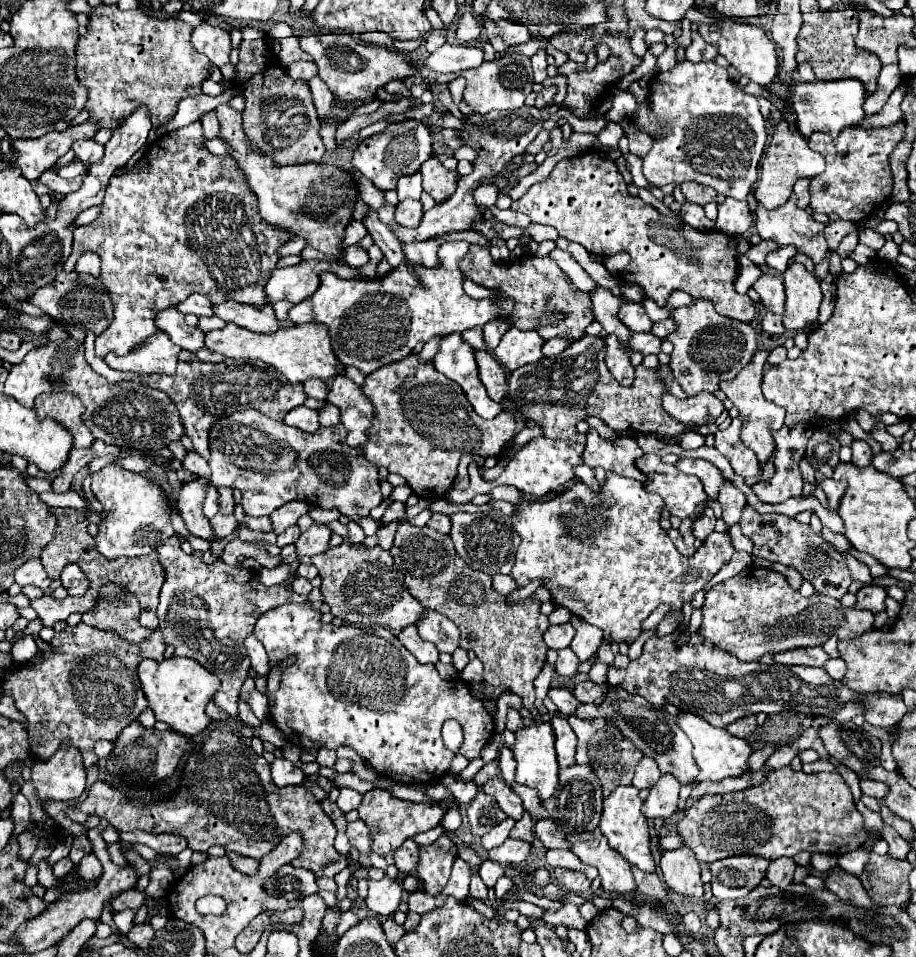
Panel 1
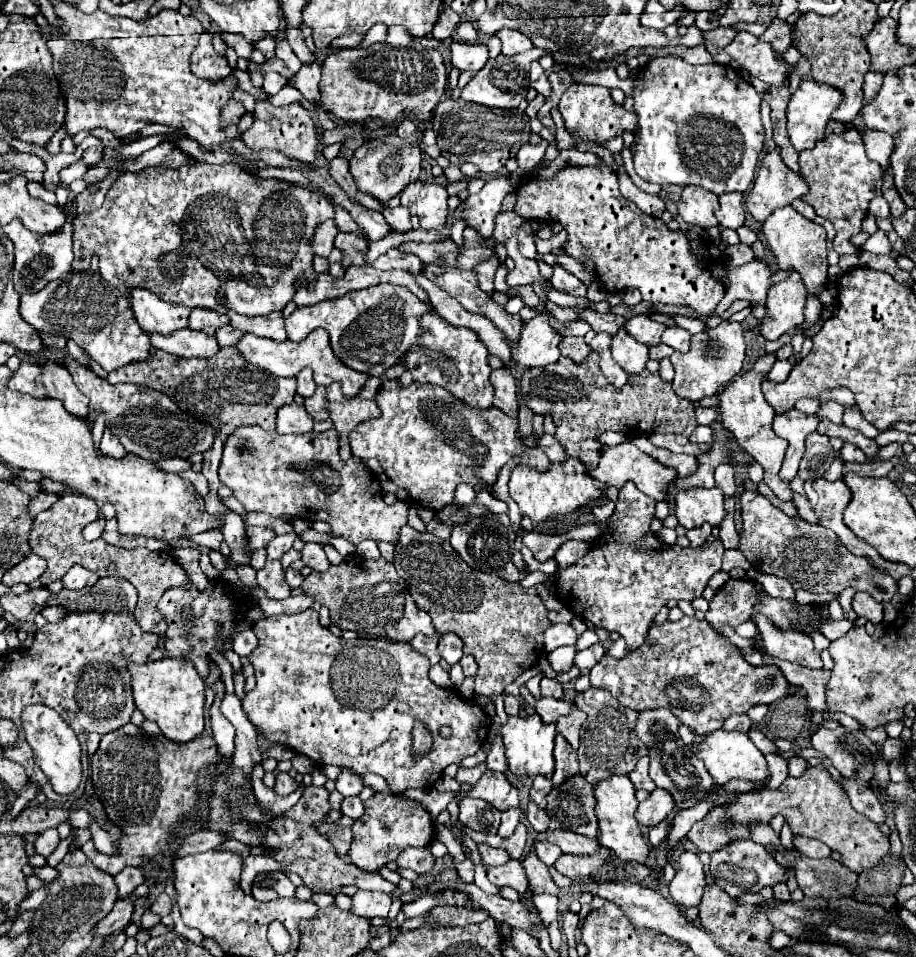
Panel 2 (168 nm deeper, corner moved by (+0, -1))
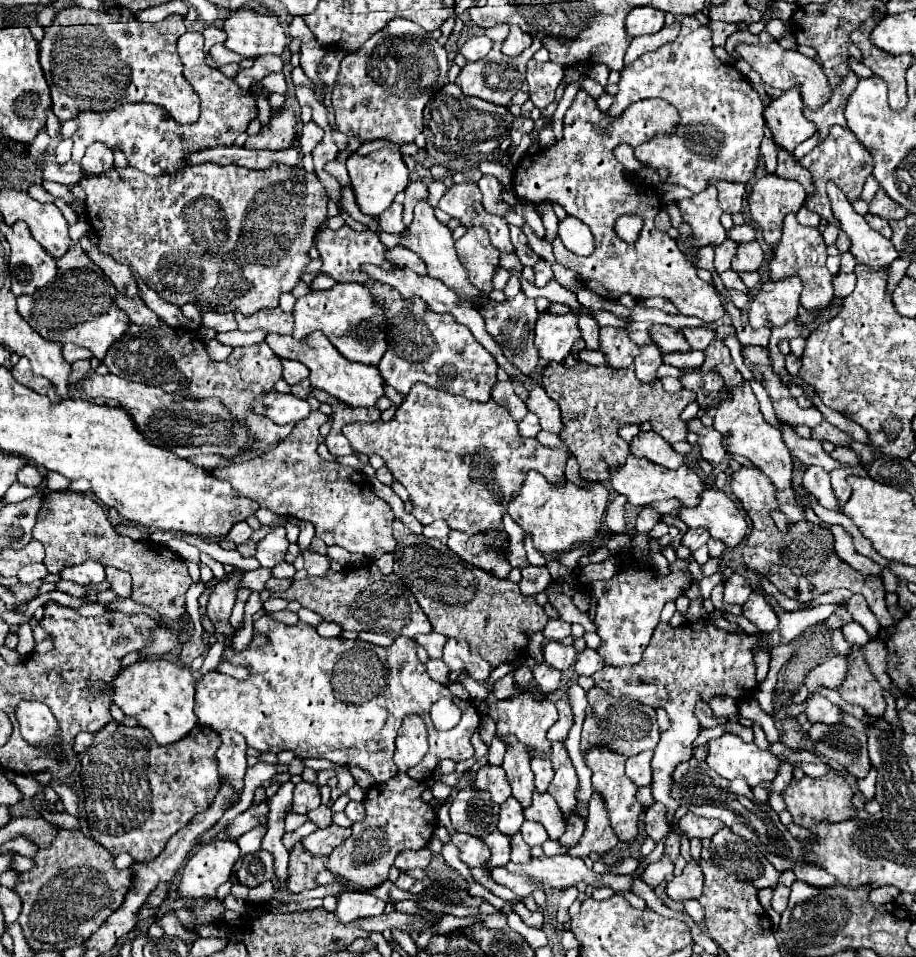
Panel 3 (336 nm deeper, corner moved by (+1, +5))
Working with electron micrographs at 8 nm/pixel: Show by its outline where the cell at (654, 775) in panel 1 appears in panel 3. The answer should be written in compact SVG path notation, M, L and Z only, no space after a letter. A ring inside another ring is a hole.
M645 750L637 756L627 758L627 778L635 786L651 784L651 758L653 758L653 750Z

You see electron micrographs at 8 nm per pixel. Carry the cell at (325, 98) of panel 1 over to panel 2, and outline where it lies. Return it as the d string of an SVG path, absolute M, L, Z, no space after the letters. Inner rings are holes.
M290 84L284 86L280 92L274 96L268 95L267 101L272 103L274 106L284 106L299 101L300 104L308 110L308 112L316 112L316 106L314 106L312 102L308 102L308 100L306 100L306 98L304 98L296 88L290 86Z

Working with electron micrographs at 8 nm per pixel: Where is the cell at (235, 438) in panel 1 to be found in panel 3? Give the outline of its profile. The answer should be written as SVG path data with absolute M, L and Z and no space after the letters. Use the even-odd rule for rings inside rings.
M317 410L309 418L305 418L303 422L297 422L293 432L277 444L277 450L271 450L271 452L257 456L257 458L251 458L247 462L235 462L235 464L229 464L225 468L215 468L211 474L219 480L231 482L235 492L251 498L253 502L257 502L263 508L269 508L275 514L293 516L299 520L313 522L315 534L327 546L337 544L349 552L359 552L359 554L375 556L375 558L379 558L385 552L393 552L395 550L395 538L393 538L391 526L393 526L395 516L391 512L391 506L373 494L373 490L367 484L367 478L359 470L349 468L349 466L341 466L341 464L331 464L331 462L323 464L323 458L319 456L317 446L319 446L319 428L325 420L329 420L329 416L325 416L323 412Z

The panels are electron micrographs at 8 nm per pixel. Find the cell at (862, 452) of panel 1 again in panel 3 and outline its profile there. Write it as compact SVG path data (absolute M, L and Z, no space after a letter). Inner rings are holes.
M837 446L837 448L831 452L831 456L833 456L835 460L843 462L843 464L849 464L849 466L857 466L857 464L859 464L857 454L855 454L849 446Z

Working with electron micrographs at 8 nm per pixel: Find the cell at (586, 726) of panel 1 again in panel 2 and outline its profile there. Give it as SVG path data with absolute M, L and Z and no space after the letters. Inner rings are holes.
M572 708L570 714L562 716L562 720L556 722L556 732L562 734L566 738L566 742L576 750L578 748L578 740L580 740L580 726L584 724L586 714L580 712L578 708Z

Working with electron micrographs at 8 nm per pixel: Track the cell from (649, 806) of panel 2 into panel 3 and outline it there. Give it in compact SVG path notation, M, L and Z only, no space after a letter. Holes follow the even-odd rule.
M653 802L653 806L649 806L645 810L645 832L649 838L653 838L655 842L659 842L663 836L669 834L669 822L667 822L667 812L663 810L663 806L659 802Z

